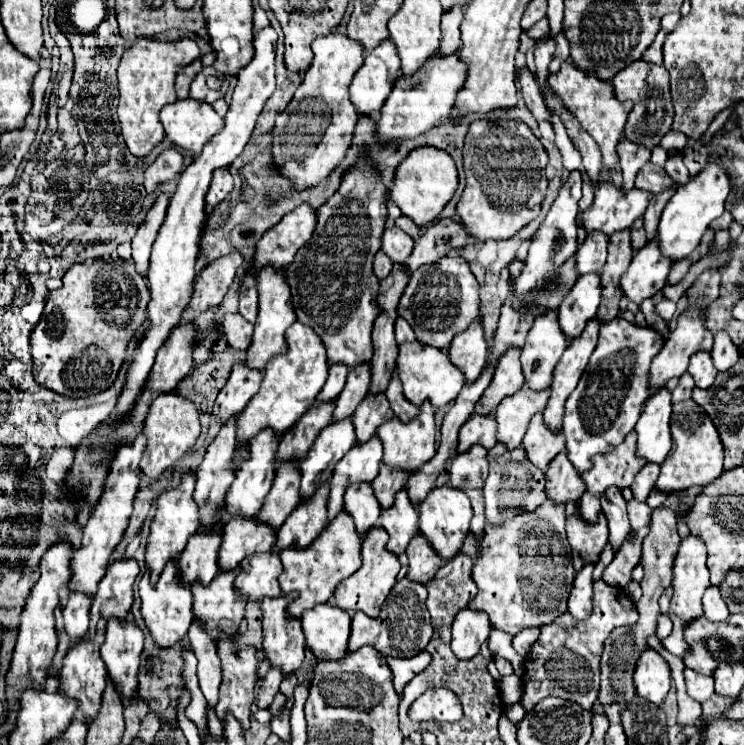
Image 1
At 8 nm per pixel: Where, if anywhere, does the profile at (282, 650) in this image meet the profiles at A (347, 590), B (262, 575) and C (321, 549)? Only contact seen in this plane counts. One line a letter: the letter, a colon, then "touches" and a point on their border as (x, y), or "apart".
A: apart
B: touches (270, 596)
C: touches (288, 605)

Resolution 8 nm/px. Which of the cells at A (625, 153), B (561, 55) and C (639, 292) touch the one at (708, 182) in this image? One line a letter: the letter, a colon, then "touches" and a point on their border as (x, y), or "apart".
A: apart
B: apart
C: touches (661, 252)

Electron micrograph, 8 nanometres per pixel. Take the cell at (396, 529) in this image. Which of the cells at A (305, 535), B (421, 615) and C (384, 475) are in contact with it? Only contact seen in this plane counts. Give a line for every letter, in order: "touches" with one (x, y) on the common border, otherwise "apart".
A: apart
B: apart
C: touches (394, 500)

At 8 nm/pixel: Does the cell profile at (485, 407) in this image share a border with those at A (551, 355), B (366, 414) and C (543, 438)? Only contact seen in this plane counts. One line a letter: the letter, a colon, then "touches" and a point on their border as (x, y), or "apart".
A: touches (521, 367)
B: apart
C: apart

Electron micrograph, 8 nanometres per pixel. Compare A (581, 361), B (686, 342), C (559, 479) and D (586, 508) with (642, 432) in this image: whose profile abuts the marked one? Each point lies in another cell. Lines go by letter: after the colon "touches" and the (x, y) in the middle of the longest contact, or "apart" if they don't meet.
A: apart
B: touches (658, 391)
C: apart
D: touches (635, 447)

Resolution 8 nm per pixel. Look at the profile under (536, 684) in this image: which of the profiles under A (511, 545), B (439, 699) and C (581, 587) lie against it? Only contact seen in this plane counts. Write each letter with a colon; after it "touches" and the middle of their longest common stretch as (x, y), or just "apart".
A: touches (555, 619)
B: apart
C: touches (591, 610)

